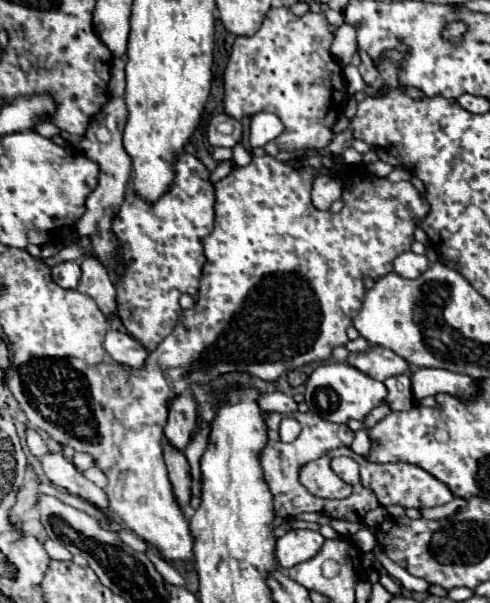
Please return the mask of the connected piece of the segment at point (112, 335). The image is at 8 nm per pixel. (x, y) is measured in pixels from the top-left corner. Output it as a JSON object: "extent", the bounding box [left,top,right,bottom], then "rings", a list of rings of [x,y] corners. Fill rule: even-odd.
{"extent":[104,330,148,368],"rings":[[[108,330],[104,340],[106,352],[116,360],[118,364],[126,364],[132,368],[140,368],[148,356],[148,352],[126,332],[120,330]]]}

